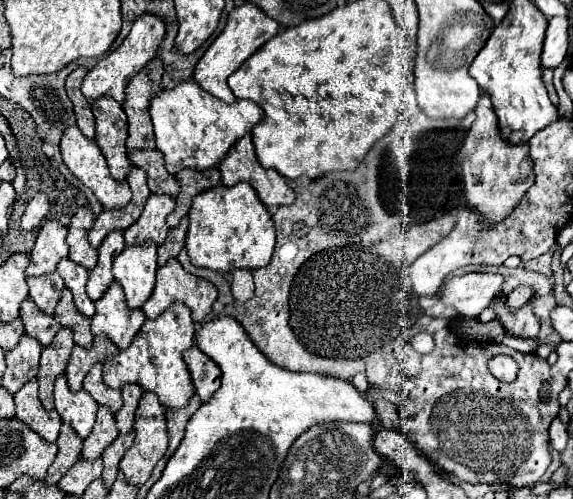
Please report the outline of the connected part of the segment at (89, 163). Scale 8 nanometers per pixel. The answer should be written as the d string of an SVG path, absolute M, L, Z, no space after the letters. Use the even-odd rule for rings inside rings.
M67 128L63 138L61 138L61 154L63 154L63 162L65 166L71 170L71 174L85 184L87 188L93 190L93 194L97 196L97 200L103 204L103 208L113 210L113 208L125 208L131 202L131 190L125 182L117 182L111 178L109 168L107 168L107 160L101 154L99 146L95 144L95 140L89 140L81 134L81 130L75 128Z

